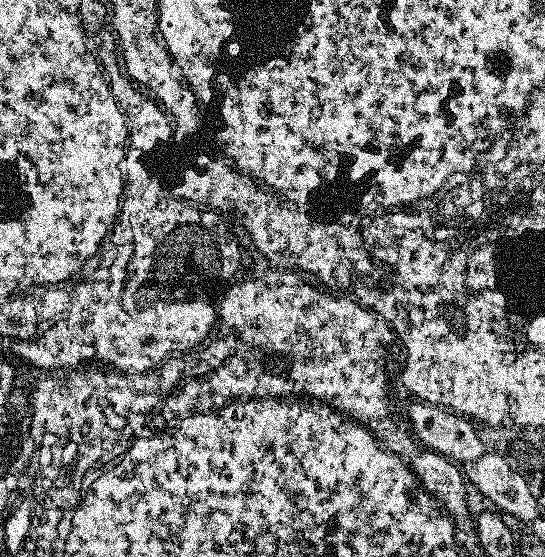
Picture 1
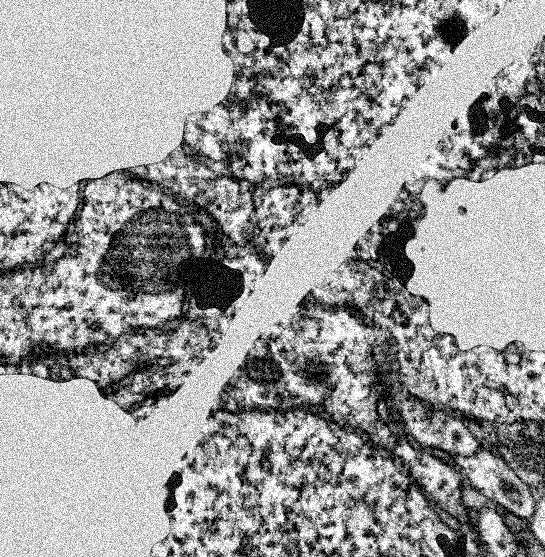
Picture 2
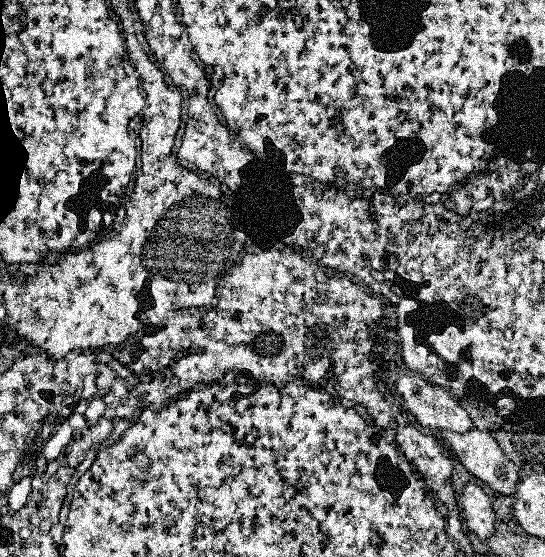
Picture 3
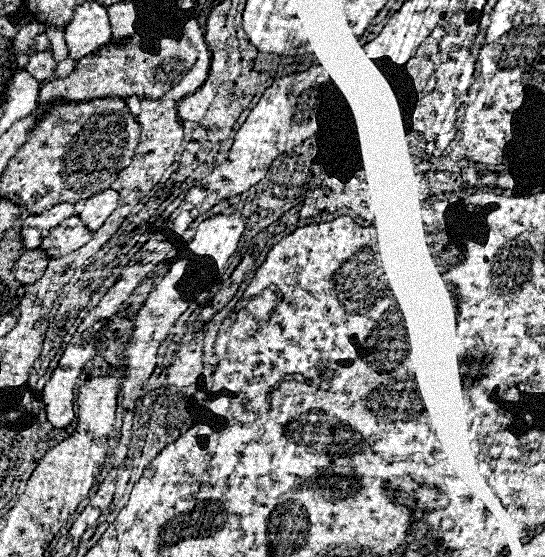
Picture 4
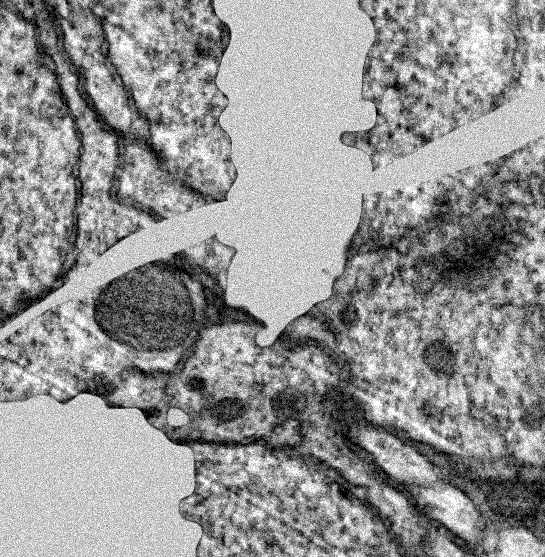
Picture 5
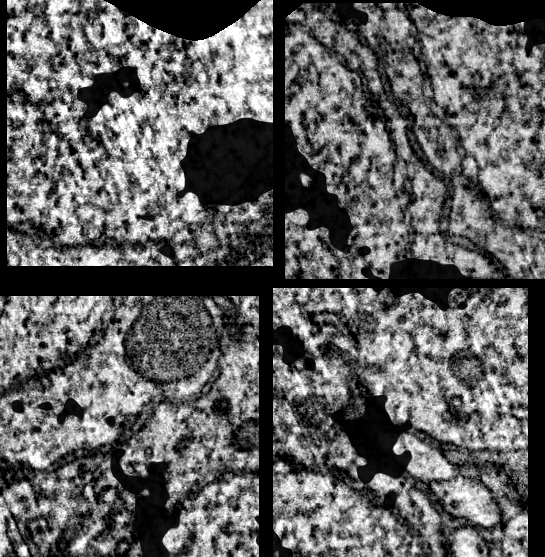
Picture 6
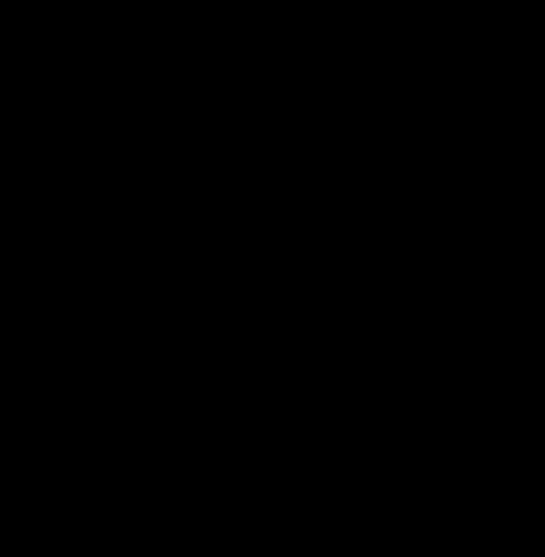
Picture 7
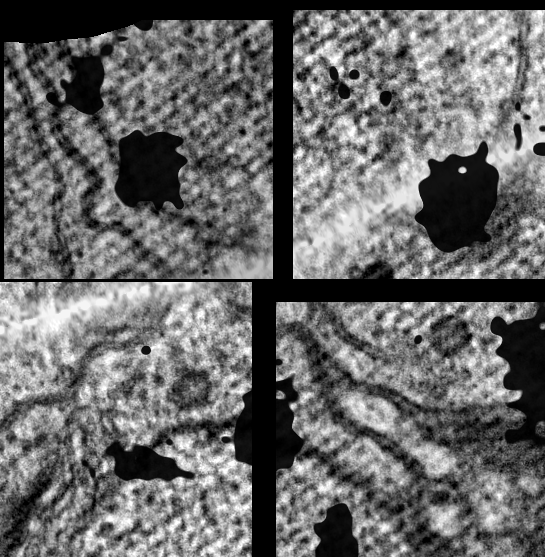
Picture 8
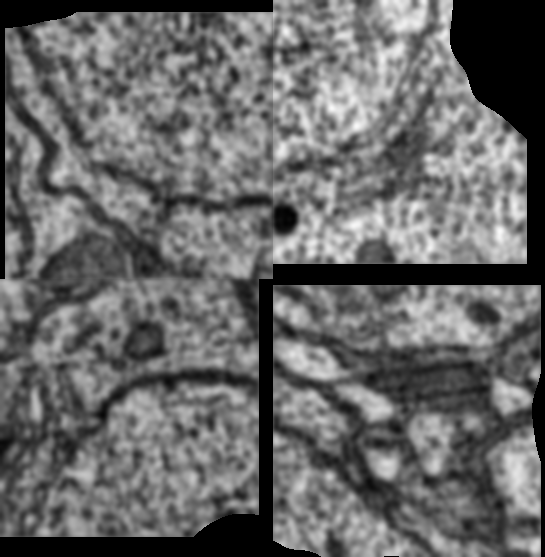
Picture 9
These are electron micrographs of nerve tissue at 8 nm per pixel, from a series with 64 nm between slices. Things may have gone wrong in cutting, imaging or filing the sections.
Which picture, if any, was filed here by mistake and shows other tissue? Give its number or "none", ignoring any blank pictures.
4

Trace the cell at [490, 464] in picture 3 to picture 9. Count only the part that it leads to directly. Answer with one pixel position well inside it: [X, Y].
[372, 407]

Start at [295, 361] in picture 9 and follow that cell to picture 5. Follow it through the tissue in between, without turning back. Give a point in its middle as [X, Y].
[404, 464]

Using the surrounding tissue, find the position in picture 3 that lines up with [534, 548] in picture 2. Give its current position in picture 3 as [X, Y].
[522, 533]

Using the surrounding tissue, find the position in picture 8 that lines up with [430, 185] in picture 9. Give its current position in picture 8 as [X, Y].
[528, 249]

